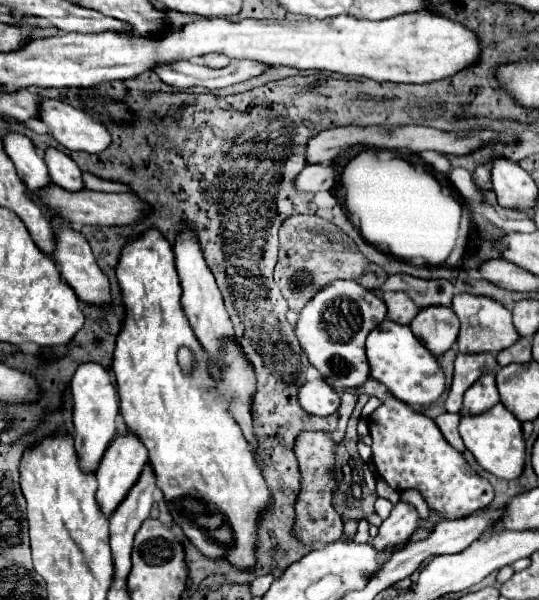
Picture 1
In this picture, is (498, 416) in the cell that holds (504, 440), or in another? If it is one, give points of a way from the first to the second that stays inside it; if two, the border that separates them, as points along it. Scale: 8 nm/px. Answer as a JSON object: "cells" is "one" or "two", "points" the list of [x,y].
{"cells":"one","points":[[506,428]]}

